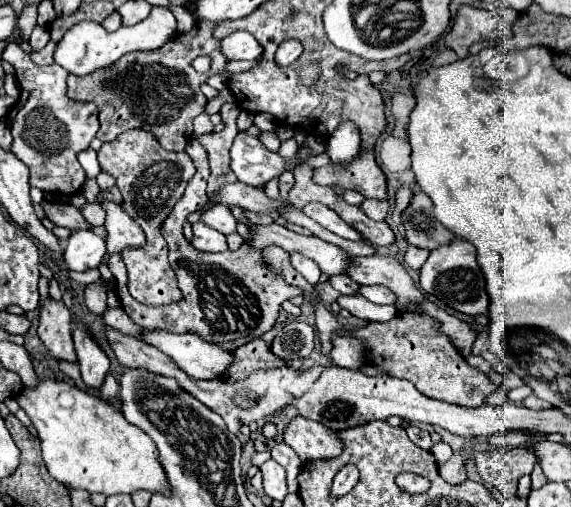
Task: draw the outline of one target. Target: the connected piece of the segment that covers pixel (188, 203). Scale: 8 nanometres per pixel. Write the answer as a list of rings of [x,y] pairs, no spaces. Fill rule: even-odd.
[[[195,138],[189,140],[185,152],[193,160],[197,172],[189,180],[181,200],[171,210],[169,218],[163,224],[163,236],[169,244],[169,262],[177,274],[179,288],[183,290],[183,300],[171,306],[151,308],[137,302],[129,296],[127,280],[125,280],[125,264],[121,254],[113,254],[109,258],[109,268],[115,276],[115,292],[123,304],[123,310],[131,316],[133,322],[147,330],[165,330],[173,334],[197,332],[207,342],[231,342],[245,336],[263,336],[275,326],[279,308],[285,300],[303,294],[301,288],[287,284],[265,260],[259,250],[253,250],[247,242],[241,244],[239,250],[225,250],[225,252],[199,252],[195,250],[183,236],[183,224],[191,212],[205,208],[207,200],[207,178],[209,178],[209,164],[207,164],[207,150]]]

